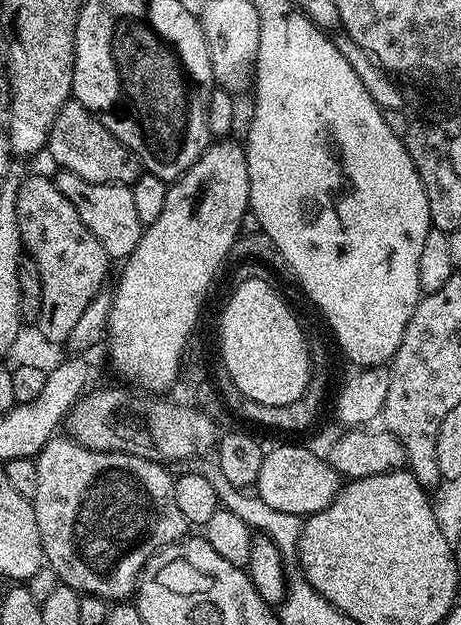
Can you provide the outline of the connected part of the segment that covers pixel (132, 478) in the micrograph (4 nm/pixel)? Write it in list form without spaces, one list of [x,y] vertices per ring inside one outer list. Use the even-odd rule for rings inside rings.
[[[58,434],[52,440],[49,440],[47,446],[43,446],[43,450],[35,459],[39,470],[39,483],[37,483],[31,503],[35,510],[35,522],[39,522],[39,538],[45,551],[45,564],[53,568],[60,583],[71,586],[77,592],[87,596],[98,596],[106,600],[106,602],[128,601],[136,593],[137,580],[141,577],[141,572],[145,569],[146,562],[153,556],[154,552],[164,548],[166,544],[175,544],[178,540],[185,539],[190,531],[190,522],[183,516],[175,500],[174,477],[172,475],[169,476],[168,470],[170,469],[164,463],[157,463],[153,460],[127,453],[97,452],[94,449],[84,448],[83,445],[77,444],[76,440],[65,434]],[[111,556],[113,556],[113,562],[117,562],[117,564],[113,564],[117,568],[109,570],[109,572],[99,568],[99,566],[111,566]]]

